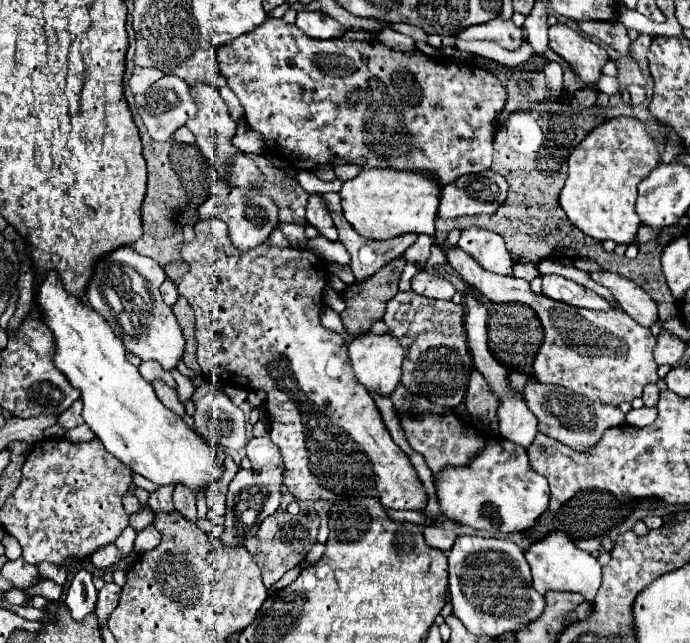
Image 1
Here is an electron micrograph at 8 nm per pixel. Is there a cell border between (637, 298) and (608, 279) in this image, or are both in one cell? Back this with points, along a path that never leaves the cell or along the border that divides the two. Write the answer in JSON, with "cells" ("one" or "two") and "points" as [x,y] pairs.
{"cells":"one","points":[[623,289]]}

